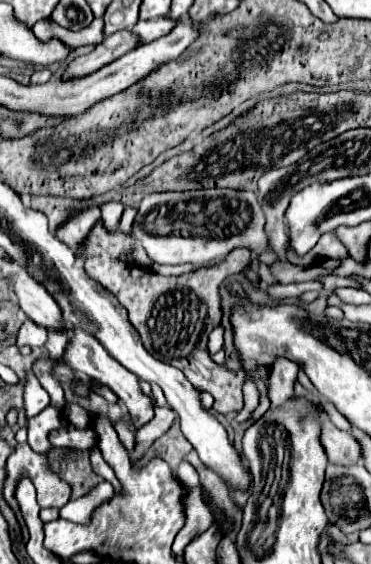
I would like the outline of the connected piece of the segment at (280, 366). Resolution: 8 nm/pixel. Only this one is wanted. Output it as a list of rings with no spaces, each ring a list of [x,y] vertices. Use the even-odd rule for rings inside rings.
[[[278,359],[268,379],[270,407],[282,407],[290,397],[294,397],[296,381],[298,381],[298,365],[288,359]]]

